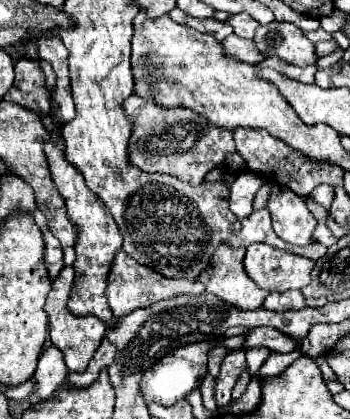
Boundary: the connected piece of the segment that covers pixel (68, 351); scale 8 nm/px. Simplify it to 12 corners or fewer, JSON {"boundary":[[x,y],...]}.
{"boundary":[[73,266],[53,280],[45,310],[51,344],[85,372],[105,326],[67,310]]}

